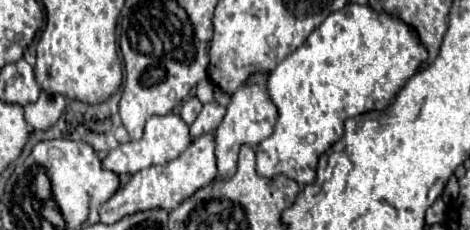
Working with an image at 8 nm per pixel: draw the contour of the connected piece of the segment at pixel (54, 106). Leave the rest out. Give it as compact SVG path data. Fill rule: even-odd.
M42 92L36 102L24 106L24 116L32 130L48 130L58 122L64 106L66 100L62 96L48 96Z

